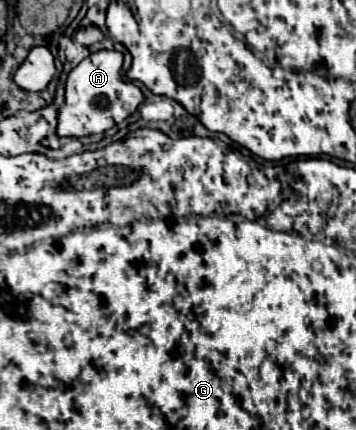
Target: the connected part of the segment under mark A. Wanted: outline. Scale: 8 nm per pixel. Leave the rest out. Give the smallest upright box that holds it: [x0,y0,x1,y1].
[58,51,142,137]

